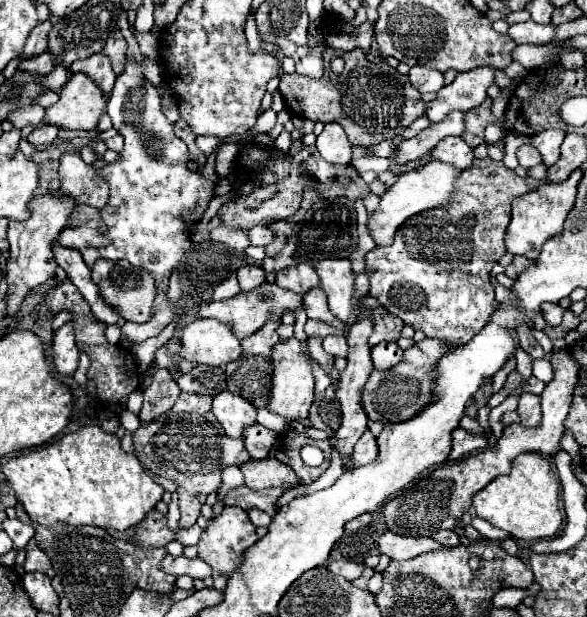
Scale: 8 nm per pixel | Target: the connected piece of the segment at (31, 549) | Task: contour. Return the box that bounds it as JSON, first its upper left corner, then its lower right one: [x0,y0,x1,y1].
[24,538,52,576]

